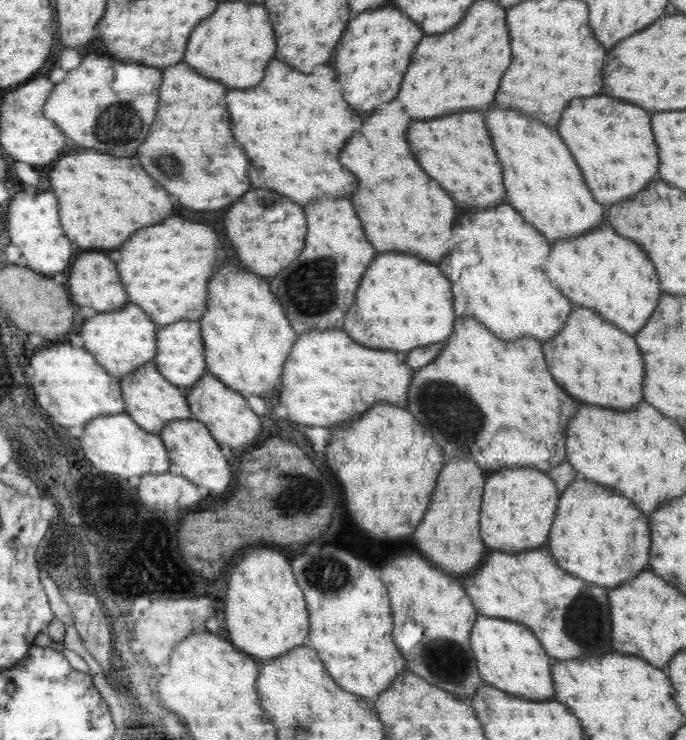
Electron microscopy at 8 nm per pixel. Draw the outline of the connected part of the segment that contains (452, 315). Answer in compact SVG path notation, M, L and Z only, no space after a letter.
M378 254L378 260L370 264L370 272L364 274L366 280L362 280L362 288L358 288L358 298L354 308L350 308L350 316L346 316L346 324L342 324L342 330L350 332L358 344L366 344L366 348L378 348L378 350L392 350L396 352L408 352L418 346L428 346L435 342L446 341L453 332L456 322L456 312L452 308L452 292L450 282L440 274L440 270L416 256L410 254Z

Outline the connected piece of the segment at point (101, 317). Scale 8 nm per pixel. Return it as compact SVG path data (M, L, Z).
M134 304L114 312L98 312L94 318L84 322L80 333L85 340L85 349L94 353L105 367L105 371L121 379L133 374L138 367L154 361L157 356L157 332L159 327L145 310Z

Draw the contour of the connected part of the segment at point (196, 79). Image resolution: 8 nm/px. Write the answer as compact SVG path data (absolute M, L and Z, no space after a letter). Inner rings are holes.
M174 64L164 72L166 80L162 80L162 108L158 108L158 120L154 120L154 128L150 128L146 144L138 148L138 160L146 164L146 172L150 172L150 176L154 176L172 196L176 196L182 206L192 210L220 210L238 200L250 188L250 178L244 170L248 168L248 158L230 132L230 118L224 102L226 88L196 74L188 64ZM162 156L170 156L176 166L158 166Z

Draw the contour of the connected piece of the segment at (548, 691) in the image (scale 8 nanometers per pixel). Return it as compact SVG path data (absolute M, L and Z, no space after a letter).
M480 616L478 624L474 624L472 649L487 685L500 688L502 692L522 696L522 699L529 701L547 701L556 695L555 686L552 684L554 680L550 674L550 656L546 656L544 648L526 626Z

